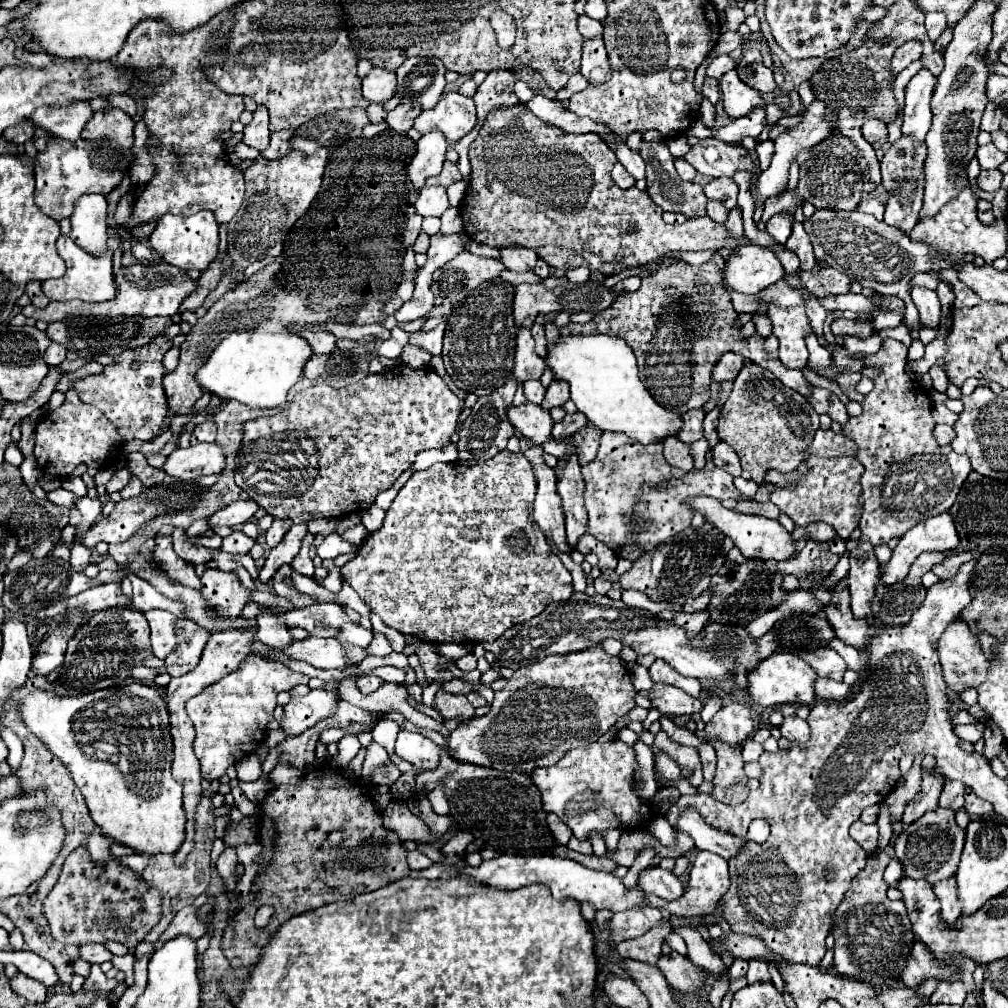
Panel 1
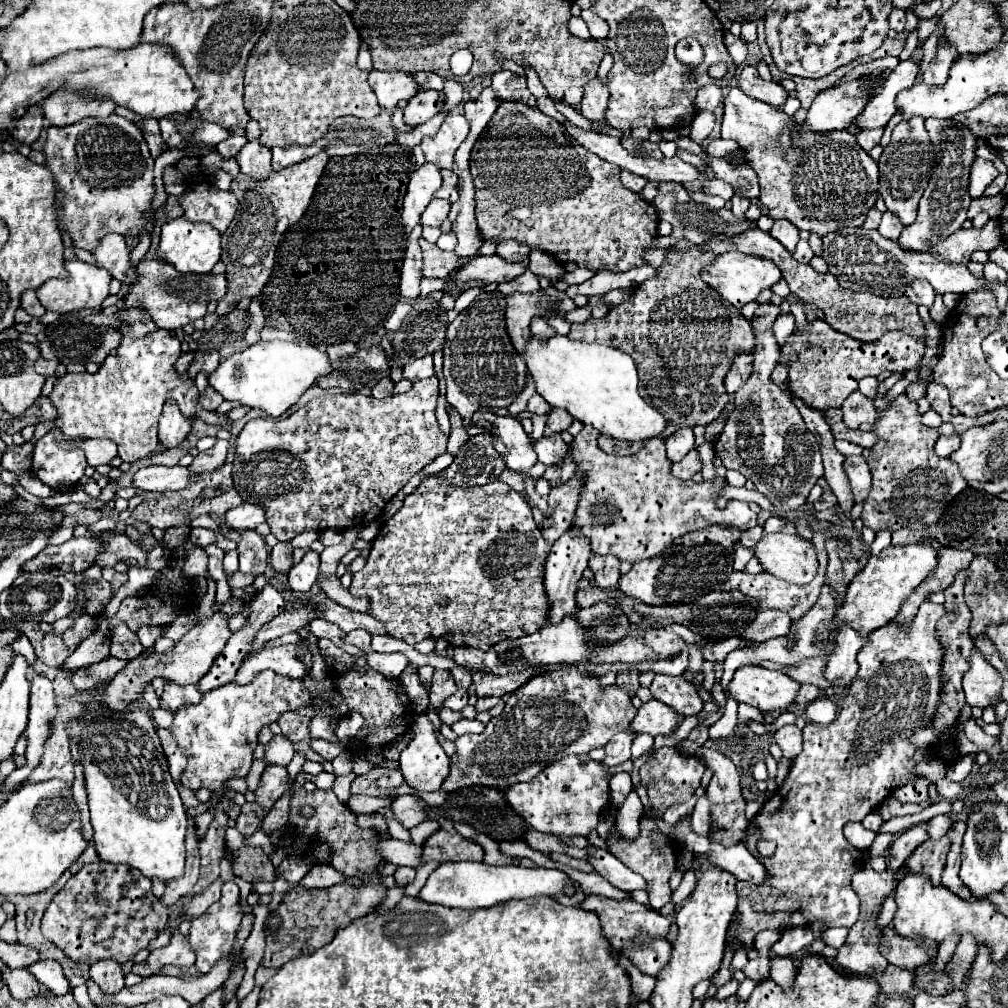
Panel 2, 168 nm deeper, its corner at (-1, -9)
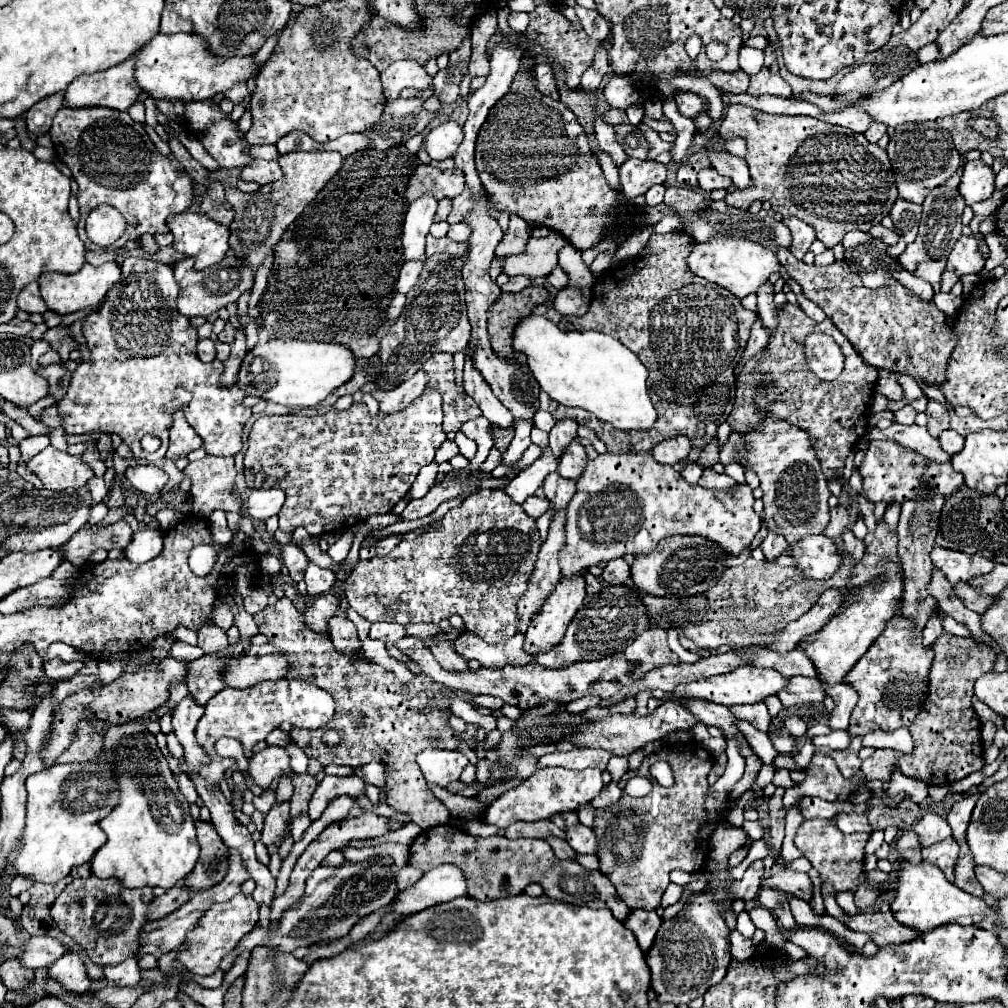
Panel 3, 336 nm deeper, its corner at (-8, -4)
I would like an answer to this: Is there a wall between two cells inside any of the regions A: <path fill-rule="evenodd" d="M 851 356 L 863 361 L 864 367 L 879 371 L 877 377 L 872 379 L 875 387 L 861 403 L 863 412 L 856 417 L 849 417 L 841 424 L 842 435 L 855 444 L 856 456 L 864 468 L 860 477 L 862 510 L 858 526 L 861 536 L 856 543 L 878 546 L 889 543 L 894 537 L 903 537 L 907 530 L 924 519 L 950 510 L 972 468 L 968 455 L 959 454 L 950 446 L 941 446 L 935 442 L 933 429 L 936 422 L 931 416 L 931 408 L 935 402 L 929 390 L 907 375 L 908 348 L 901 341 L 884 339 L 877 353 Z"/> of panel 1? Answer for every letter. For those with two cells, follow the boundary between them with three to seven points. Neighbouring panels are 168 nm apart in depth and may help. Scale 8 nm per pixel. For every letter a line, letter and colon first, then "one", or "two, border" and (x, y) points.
A: one

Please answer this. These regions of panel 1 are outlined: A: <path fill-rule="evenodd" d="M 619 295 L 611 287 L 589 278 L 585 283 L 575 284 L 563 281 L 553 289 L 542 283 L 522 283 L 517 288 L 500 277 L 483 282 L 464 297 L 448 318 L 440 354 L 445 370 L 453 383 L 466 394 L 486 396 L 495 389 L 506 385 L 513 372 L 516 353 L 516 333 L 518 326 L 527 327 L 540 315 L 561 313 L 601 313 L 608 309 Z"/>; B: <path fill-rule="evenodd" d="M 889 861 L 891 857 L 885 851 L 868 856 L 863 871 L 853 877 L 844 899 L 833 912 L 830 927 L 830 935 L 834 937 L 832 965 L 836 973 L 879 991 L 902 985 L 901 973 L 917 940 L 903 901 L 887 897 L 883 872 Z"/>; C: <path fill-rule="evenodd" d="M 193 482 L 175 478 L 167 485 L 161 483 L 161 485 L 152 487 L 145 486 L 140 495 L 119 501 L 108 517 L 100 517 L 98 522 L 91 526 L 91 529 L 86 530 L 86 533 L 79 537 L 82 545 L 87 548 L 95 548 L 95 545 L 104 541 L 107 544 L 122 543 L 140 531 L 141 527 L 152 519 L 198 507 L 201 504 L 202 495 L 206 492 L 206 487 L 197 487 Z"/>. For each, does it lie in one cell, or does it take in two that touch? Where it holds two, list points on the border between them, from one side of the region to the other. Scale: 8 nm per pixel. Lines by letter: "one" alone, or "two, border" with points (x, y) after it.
A: two, border (515, 287), (512, 300), (512, 317), (517, 326)
B: one
C: one

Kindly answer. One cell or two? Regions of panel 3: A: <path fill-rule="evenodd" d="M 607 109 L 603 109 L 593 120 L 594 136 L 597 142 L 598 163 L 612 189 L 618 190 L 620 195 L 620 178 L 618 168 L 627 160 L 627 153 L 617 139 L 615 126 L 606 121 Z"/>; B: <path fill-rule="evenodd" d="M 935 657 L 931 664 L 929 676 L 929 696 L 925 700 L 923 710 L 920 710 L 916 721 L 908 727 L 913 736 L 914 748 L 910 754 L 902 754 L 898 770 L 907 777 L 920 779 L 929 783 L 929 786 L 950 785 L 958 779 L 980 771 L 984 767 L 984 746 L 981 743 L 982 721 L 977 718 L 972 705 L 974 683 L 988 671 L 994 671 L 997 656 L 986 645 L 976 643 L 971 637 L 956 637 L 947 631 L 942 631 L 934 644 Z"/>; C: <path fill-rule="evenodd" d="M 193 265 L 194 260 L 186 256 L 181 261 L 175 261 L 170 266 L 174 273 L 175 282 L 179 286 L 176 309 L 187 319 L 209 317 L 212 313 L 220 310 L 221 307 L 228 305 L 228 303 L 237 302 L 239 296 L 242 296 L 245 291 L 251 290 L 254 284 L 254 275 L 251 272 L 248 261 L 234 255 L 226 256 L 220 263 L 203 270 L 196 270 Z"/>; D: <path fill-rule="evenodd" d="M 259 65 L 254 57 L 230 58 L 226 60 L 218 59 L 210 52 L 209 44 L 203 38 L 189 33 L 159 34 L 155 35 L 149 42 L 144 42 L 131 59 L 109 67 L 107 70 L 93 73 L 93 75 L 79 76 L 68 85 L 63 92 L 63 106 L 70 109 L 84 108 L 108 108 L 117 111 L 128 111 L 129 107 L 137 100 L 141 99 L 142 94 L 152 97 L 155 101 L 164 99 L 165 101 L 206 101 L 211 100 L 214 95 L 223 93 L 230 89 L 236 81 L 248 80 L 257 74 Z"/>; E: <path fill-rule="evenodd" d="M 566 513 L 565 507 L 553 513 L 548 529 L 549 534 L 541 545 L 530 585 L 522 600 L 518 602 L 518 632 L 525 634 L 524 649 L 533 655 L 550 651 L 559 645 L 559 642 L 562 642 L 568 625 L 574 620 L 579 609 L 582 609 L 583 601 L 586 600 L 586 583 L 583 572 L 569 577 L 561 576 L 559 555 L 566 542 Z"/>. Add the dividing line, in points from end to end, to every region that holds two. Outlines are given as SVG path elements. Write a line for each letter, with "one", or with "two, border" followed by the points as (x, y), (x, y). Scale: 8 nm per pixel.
A: two, border (597, 147), (604, 150), (610, 156), (617, 168)
B: one
C: one
D: two, border (131, 58), (132, 78), (136, 87), (142, 93)
E: two, border (562, 576), (532, 614), (525, 633)

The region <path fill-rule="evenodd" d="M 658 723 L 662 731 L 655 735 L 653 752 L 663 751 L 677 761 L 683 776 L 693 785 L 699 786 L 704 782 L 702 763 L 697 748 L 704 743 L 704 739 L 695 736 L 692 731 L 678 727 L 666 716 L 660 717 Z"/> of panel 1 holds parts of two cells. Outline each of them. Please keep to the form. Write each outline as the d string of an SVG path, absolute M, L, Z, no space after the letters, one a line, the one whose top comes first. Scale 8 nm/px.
M666 716L660 717L658 723L660 723L661 729L668 735L671 741L676 741L676 743L680 743L683 746L695 748L698 748L704 743L703 738L700 739L700 737L695 736L692 731L689 731L686 728L678 727Z
M662 730L655 735L651 749L653 752L663 751L664 753L668 753L681 767L683 776L687 777L687 780L693 785L699 786L704 782L702 763L697 748L683 746L680 743L676 743L676 741L671 741Z

